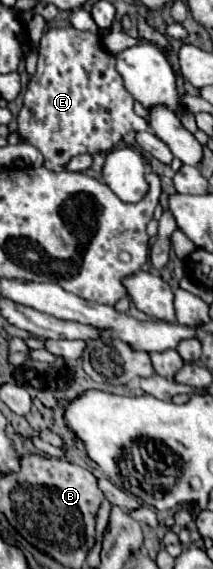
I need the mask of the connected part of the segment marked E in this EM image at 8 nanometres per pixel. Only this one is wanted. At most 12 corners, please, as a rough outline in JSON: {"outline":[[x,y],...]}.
{"outline":[[48,29],[18,135],[62,171],[146,129],[98,35]]}

